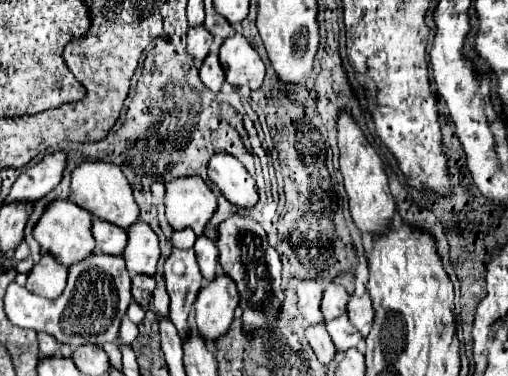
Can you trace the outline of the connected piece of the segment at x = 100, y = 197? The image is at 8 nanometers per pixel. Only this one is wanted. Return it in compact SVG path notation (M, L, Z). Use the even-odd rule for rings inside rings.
M84 161L72 171L72 201L86 211L90 211L94 217L106 219L118 227L128 227L138 217L138 205L132 197L132 187L128 179L122 175L122 171L106 161Z

